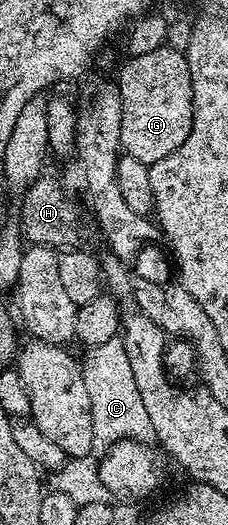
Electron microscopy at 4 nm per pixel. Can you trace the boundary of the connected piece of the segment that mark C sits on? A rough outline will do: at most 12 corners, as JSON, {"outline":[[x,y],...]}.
{"outline":[[122,337],[81,365],[96,447],[153,435]]}

